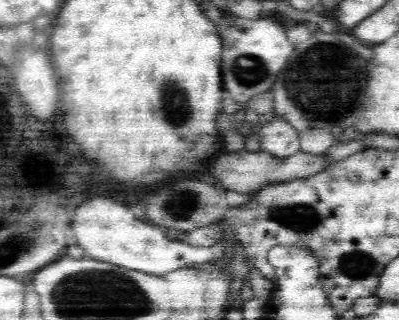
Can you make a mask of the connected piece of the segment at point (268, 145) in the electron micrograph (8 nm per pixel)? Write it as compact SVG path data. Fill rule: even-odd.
M275 116L261 126L260 150L275 157L288 157L300 150L300 132L285 119Z

